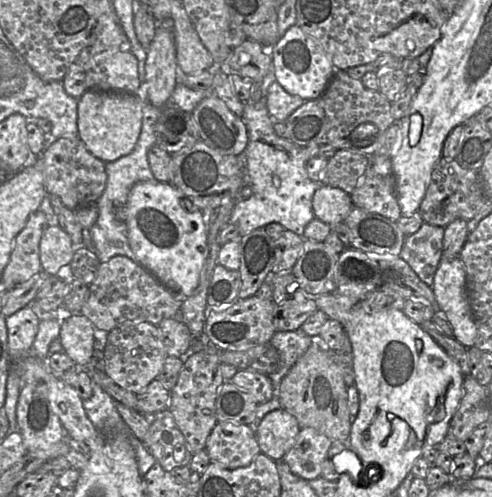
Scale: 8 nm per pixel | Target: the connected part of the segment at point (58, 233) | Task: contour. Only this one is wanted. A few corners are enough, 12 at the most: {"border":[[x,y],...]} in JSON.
{"border":[[50,220],[40,241],[42,271],[56,276],[76,250]]}

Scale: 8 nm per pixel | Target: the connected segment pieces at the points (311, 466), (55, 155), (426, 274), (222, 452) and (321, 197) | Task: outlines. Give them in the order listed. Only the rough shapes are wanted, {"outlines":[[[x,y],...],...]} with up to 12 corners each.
{"outlines":[[[301,428],[282,459],[305,480],[321,477],[333,441]],[[79,138],[32,157],[46,193],[71,210],[95,204],[105,162]],[[423,222],[399,257],[432,286],[445,227]],[[216,423],[205,450],[230,470],[260,454],[254,426]],[[319,186],[312,198],[315,218],[343,222],[352,207],[350,194]]]}

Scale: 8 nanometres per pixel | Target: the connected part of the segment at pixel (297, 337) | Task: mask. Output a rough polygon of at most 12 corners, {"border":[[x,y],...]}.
{"border":[[300,329],[276,332],[270,343],[281,365],[268,376],[276,389],[314,341]]}

